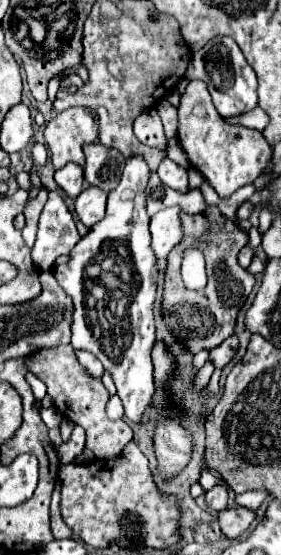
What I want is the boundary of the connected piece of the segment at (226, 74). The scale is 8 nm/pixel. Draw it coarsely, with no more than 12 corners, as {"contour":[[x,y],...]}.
{"contour":[[231,37],[191,55],[223,117],[257,107],[257,77]]}

